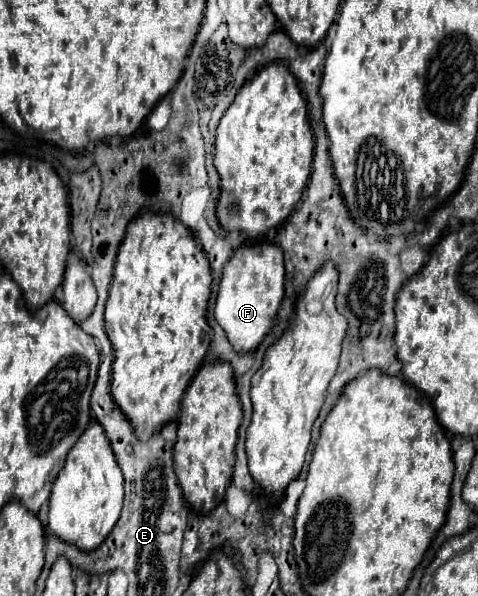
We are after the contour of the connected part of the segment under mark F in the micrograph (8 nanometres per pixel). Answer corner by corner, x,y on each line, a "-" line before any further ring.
247,243
233,253
233,257
223,267
215,319
227,333
227,339
237,353
241,355
249,353
261,345
265,335
275,325
283,295
285,295
283,251
275,243

